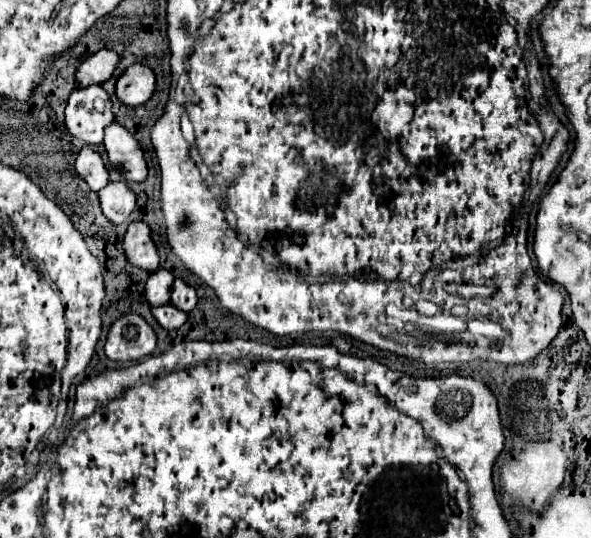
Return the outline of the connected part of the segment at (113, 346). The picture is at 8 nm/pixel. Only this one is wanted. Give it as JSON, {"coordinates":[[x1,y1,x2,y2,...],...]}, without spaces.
{"coordinates":[[124,313,110,329,106,339,106,357,116,363,140,361,156,349,156,333,136,313]]}

